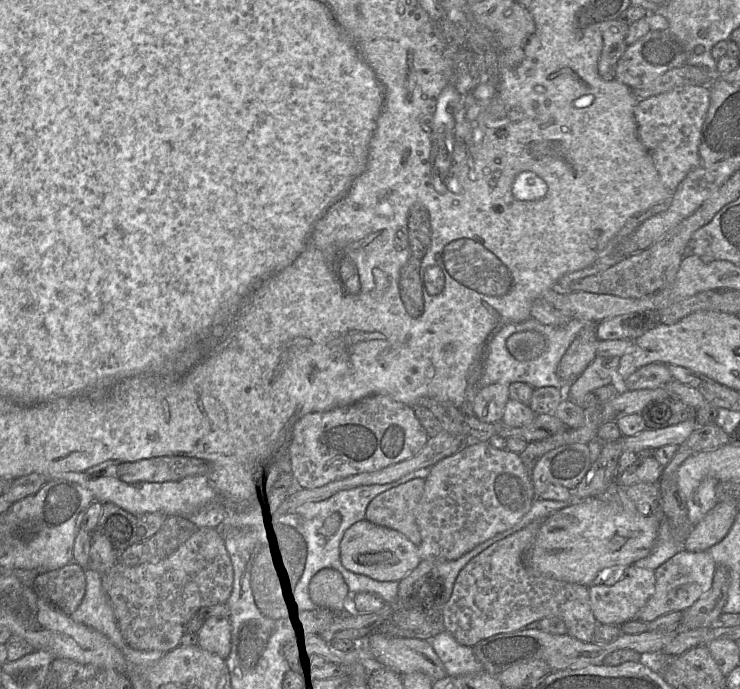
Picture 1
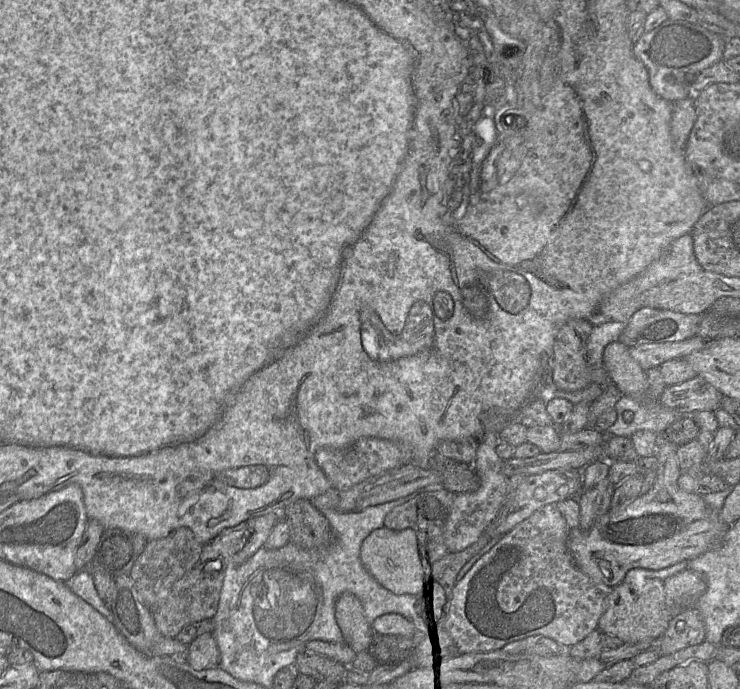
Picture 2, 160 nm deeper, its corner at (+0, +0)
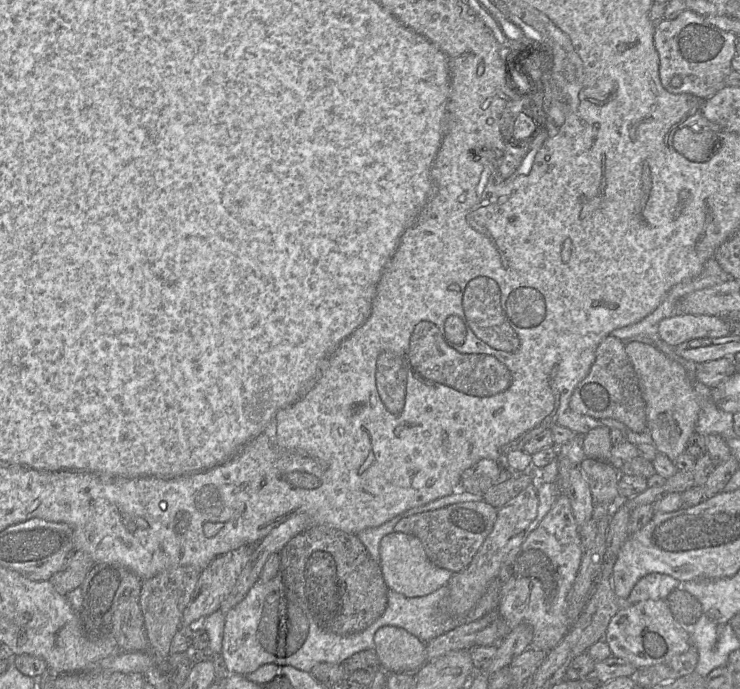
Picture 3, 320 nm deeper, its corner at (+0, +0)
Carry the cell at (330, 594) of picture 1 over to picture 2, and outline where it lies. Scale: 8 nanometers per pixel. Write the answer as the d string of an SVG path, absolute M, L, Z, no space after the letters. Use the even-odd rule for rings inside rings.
M344 592L337 598L334 608L344 640L355 652L365 652L372 641L372 632L360 601L353 594Z

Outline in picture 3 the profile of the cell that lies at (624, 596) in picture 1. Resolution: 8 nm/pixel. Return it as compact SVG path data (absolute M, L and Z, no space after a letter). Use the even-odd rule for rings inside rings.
M666 599L644 600L617 611L607 627L605 641L615 657L624 659L636 668L642 669L669 663L674 657L685 653L691 646L691 635L673 617Z

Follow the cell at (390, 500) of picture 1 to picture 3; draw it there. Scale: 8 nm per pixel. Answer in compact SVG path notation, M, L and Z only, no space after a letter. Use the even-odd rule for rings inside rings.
M470 501L413 515L398 516L387 523L392 521L396 532L416 536L422 543L429 560L434 565L454 574L472 562L475 554L492 531L497 512L497 508L484 501Z

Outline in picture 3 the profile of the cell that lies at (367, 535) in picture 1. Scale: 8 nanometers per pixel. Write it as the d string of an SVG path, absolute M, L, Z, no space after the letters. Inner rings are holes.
M392 532L380 543L379 562L384 580L390 591L406 597L423 597L446 585L452 572L434 565L426 555L420 540L411 534Z

